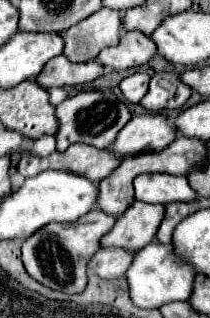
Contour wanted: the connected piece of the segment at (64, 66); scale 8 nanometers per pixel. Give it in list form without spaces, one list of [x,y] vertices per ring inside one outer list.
[[[55,56],[45,64],[41,74],[37,76],[37,82],[43,88],[51,86],[77,86],[77,84],[87,84],[97,80],[105,72],[105,66],[97,64],[95,60],[87,64],[73,64],[71,60],[65,60],[65,56]]]

